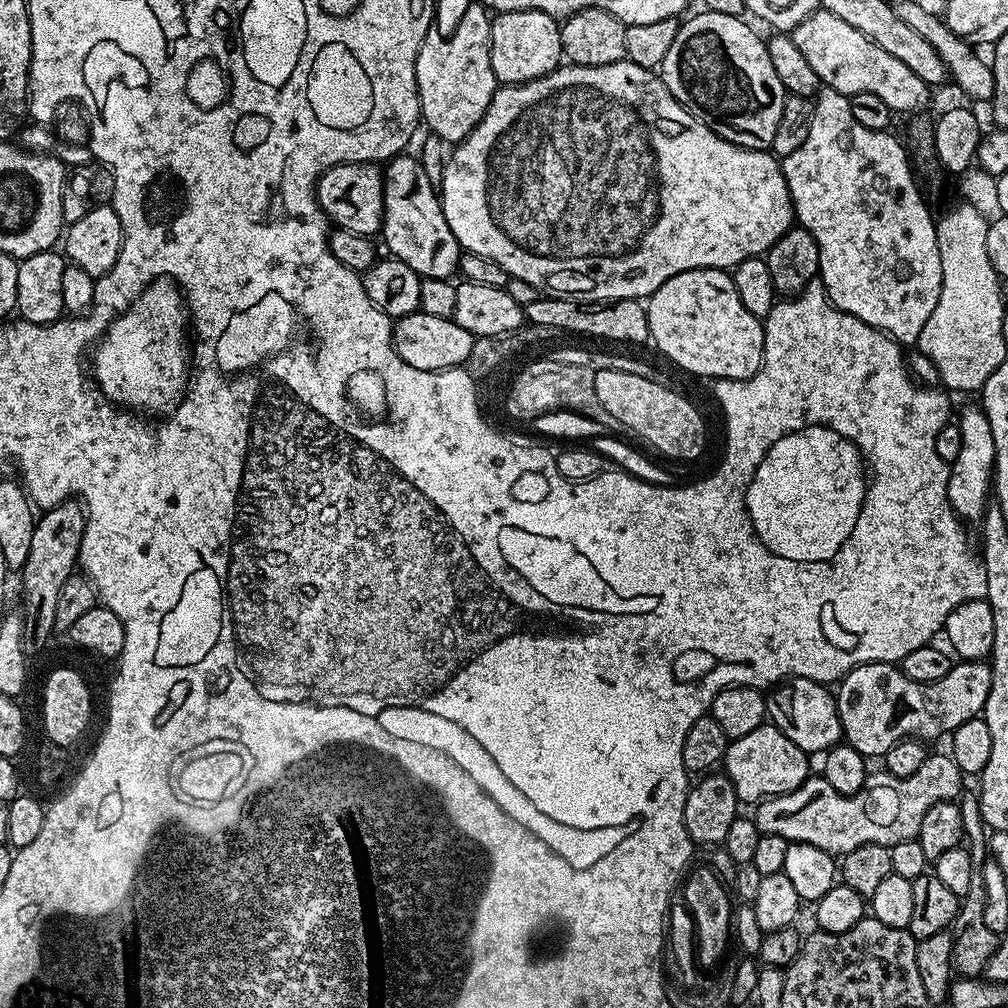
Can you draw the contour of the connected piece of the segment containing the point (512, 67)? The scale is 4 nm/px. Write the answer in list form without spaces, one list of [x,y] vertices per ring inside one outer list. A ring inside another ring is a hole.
[[[514,10],[501,12],[493,19],[490,62],[501,85],[525,84],[542,78],[561,67],[563,54],[557,17],[538,10]]]

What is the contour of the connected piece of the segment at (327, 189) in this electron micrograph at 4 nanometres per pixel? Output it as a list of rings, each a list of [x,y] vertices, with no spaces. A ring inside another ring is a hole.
[[[379,163],[339,164],[327,168],[316,182],[316,200],[329,221],[342,230],[375,237],[386,220],[386,176]]]

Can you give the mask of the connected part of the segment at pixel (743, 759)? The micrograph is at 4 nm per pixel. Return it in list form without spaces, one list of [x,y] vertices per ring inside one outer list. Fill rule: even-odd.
[[[766,722],[758,726],[758,730],[750,730],[750,734],[729,743],[722,761],[722,772],[730,778],[737,801],[741,805],[755,806],[761,800],[798,790],[798,786],[802,786],[802,782],[806,782],[810,775],[808,756],[809,753],[794,746],[794,742],[790,742],[782,730]]]

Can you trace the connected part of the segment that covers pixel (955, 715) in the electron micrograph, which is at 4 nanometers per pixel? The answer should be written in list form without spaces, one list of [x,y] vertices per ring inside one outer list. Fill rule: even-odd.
[[[978,660],[953,663],[945,676],[929,684],[914,682],[914,678],[900,671],[896,664],[863,664],[847,672],[834,692],[838,720],[842,722],[844,731],[843,739],[866,758],[882,758],[903,740],[929,742],[928,740],[936,740],[939,736],[947,737],[958,726],[962,726],[962,722],[977,719],[983,713],[984,703],[990,694],[991,681],[991,663]]]

